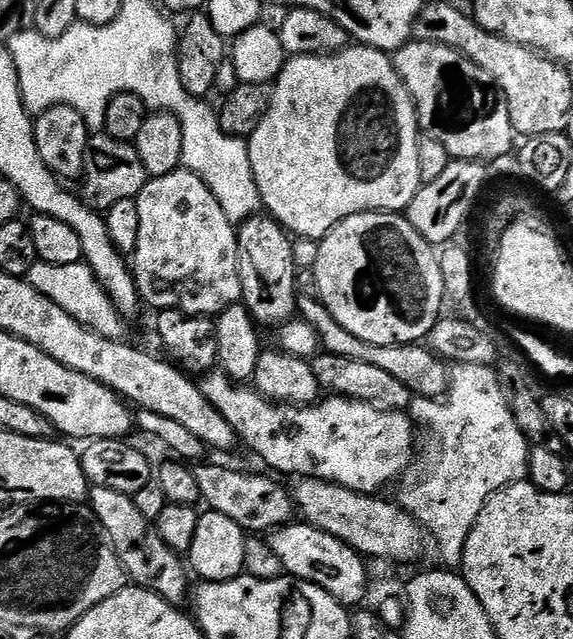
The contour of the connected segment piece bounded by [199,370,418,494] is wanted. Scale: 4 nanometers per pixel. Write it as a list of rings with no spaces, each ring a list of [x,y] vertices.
[[[212,370],[205,380],[199,381],[202,394],[214,405],[233,429],[237,437],[273,468],[273,473],[294,474],[296,478],[315,478],[341,484],[355,492],[379,493],[383,484],[399,481],[408,471],[414,459],[412,447],[417,447],[418,436],[412,433],[414,421],[411,415],[400,410],[378,408],[361,400],[351,400],[345,396],[329,395],[319,402],[310,404],[289,404],[271,401],[267,396],[248,386],[237,386],[223,370]]]

